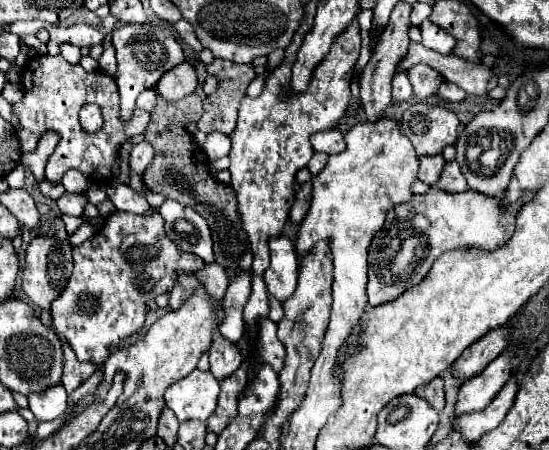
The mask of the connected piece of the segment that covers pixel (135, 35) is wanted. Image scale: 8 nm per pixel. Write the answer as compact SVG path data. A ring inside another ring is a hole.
M124 24L112 32L112 44L116 50L118 70L114 74L118 92L120 92L120 120L132 120L136 110L134 102L140 92L152 88L164 72L172 70L174 66L184 62L184 52L176 42L174 34L168 28L152 26L152 24Z

